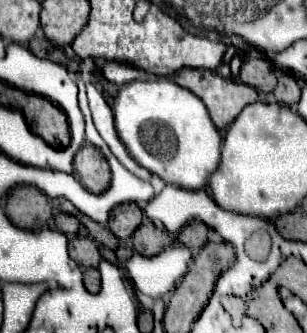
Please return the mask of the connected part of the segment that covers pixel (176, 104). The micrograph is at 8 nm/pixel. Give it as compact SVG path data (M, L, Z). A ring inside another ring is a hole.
M158 77L156 81L132 81L120 87L112 111L122 143L142 167L158 175L162 181L182 189L198 191L208 185L208 177L220 163L222 137L212 121L208 121L208 109L204 109L200 99L192 97L188 89L180 89L180 85L168 77ZM164 137L176 137L176 147L168 149L168 143L162 143Z

